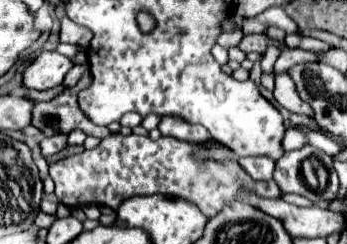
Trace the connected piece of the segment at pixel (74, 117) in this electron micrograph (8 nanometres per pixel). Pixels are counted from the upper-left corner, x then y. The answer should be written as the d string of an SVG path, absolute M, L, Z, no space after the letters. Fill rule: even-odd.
M77 87L67 89L65 93L57 95L51 101L35 103L35 115L33 115L31 125L39 127L47 137L53 133L69 133L71 129L81 129L87 135L95 135L99 139L105 139L111 135L107 127L97 127L79 109Z

